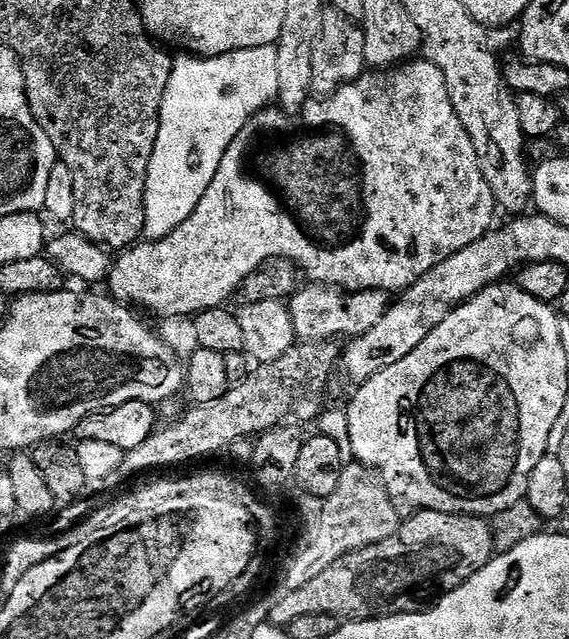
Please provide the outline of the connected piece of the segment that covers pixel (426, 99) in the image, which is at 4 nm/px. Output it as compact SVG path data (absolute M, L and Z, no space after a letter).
M419 57L414 61L404 61L390 69L367 69L362 77L354 83L347 83L333 94L323 98L315 97L303 104L298 112L299 120L295 123L291 135L283 139L283 115L279 109L256 111L252 119L233 137L229 149L225 149L225 157L221 157L221 165L217 165L217 173L213 181L209 181L209 189L205 189L205 197L193 209L191 216L173 233L163 239L140 241L134 247L124 250L111 264L110 294L116 300L127 305L140 303L147 311L155 315L164 315L167 319L175 319L178 315L194 317L205 309L213 309L226 304L239 288L239 283L249 277L266 259L291 259L298 265L300 272L307 275L312 284L324 287L352 291L386 291L402 293L413 286L433 265L441 265L445 257L453 257L453 253L461 253L465 245L473 245L473 241L481 238L486 231L496 226L497 204L489 189L489 181L481 173L481 165L477 165L477 149L473 149L473 141L469 133L465 133L465 125L457 117L453 109L453 101L449 101L449 89L445 85L445 77L437 65L428 63L426 58Z

